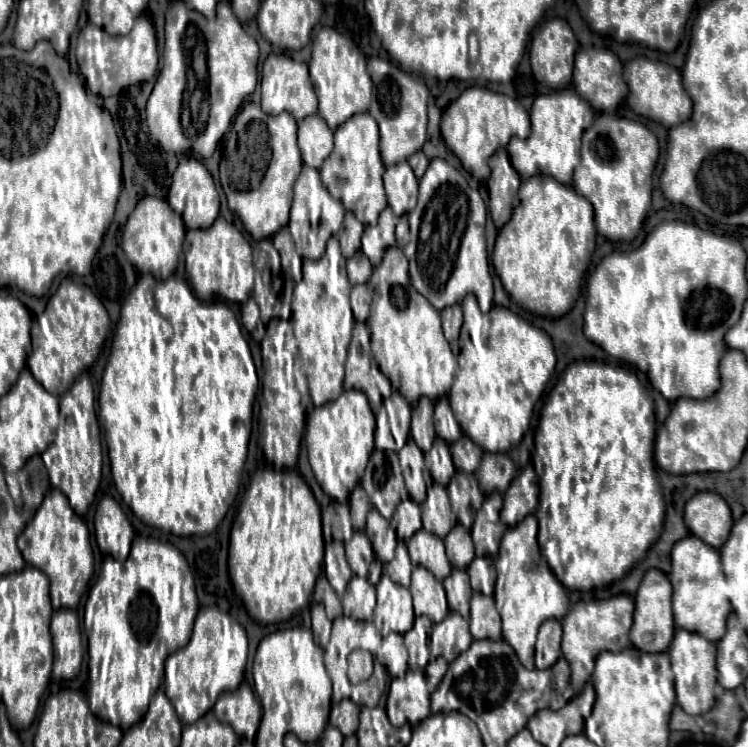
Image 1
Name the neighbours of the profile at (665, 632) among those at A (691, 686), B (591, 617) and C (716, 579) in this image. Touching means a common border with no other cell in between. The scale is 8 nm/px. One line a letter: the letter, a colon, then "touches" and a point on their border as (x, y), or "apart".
A: touches (671, 641)
B: touches (632, 620)
C: touches (672, 599)

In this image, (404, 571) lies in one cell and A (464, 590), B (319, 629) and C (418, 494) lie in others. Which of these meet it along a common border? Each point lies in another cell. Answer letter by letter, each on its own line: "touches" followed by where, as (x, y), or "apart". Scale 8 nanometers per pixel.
A: apart
B: apart
C: apart

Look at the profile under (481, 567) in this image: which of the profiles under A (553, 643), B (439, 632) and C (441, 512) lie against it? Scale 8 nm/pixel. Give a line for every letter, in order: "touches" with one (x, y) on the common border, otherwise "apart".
A: apart
B: apart
C: apart

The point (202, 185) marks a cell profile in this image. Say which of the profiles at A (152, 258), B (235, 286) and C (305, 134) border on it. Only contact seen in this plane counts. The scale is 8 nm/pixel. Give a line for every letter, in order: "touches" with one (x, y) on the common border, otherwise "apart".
A: touches (177, 213)
B: touches (203, 227)
C: apart

